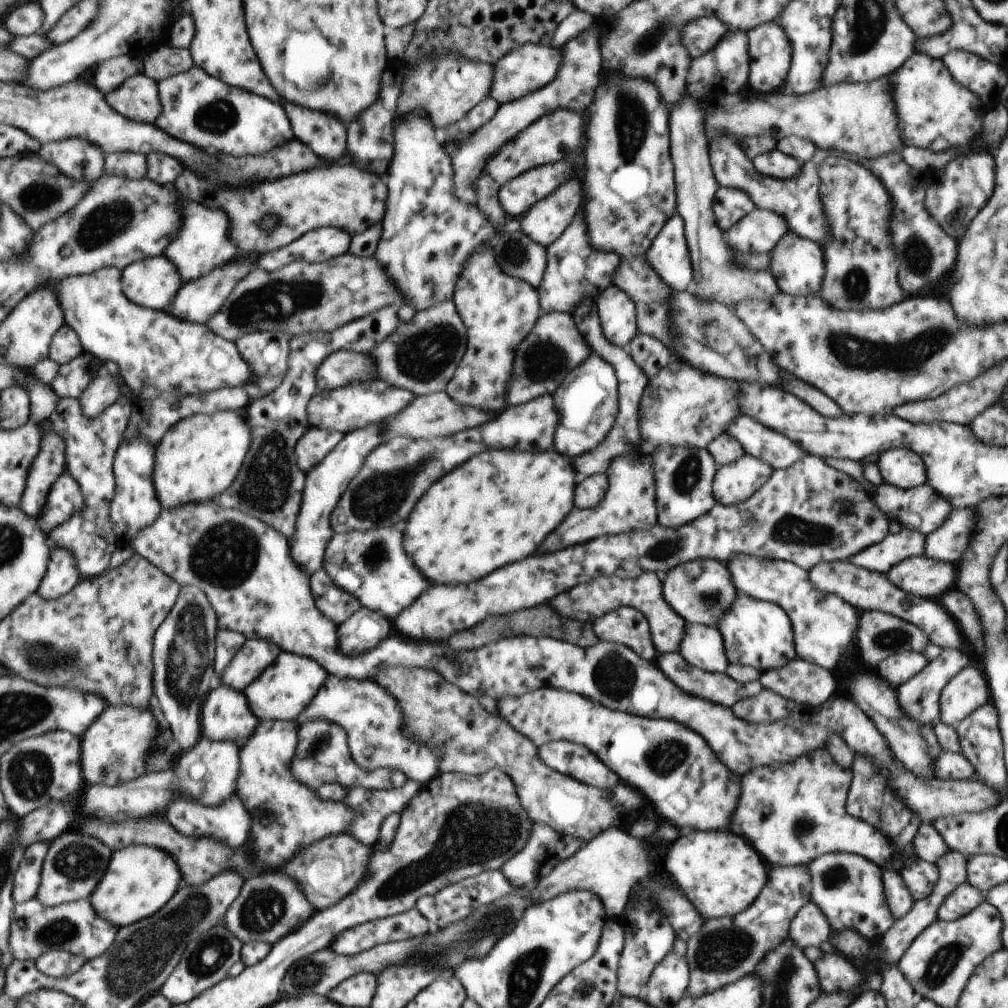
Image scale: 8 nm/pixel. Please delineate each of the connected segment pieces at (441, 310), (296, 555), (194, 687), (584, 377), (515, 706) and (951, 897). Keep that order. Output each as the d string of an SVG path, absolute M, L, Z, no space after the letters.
M453 301L441 302L425 311L416 311L408 322L399 322L394 333L370 352L378 378L392 386L412 391L415 396L445 391L464 356L467 328Z
M367 426L357 431L347 432L336 448L314 469L305 474L303 497L296 519L294 538L290 537L288 542L292 560L308 576L323 566L327 544L334 534L330 522L332 511L352 479L360 472L366 457L382 442L384 442L382 426Z
M183 586L179 590L180 602L172 610L172 618L164 626L156 629L154 648L156 648L156 666L154 672L154 694L162 710L164 720L172 726L172 736L180 748L192 748L200 738L200 720L202 720L203 702L217 678L215 673L215 636L219 630L217 614L208 597L200 587Z
M594 352L580 367L569 372L563 384L552 394L560 412L560 426L554 435L556 450L560 454L576 458L603 444L608 430L615 425L619 411L618 387L614 367Z
M548 687L528 692L524 696L506 695L497 700L496 706L500 718L508 722L516 732L527 736L536 746L550 741L570 741L587 746L619 776L620 782L632 786L647 805L652 802L658 814L680 826L680 830L717 831L732 828L730 820L738 806L740 776L730 774L730 770L718 760L704 738L691 728L670 719L651 719L615 711L578 693Z
M966 881L944 899L937 910L937 918L940 922L955 921L972 912L984 900L983 892Z

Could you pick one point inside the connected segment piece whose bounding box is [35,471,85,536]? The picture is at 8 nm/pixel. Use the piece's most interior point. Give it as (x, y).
(65, 499)

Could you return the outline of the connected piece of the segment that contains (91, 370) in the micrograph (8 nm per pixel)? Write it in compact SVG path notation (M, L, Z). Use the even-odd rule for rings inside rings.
M80 354L76 362L70 362L59 369L59 374L50 386L53 391L60 397L72 396L78 399L78 396L86 390L96 376L96 370L100 366L100 360L96 360L90 354Z

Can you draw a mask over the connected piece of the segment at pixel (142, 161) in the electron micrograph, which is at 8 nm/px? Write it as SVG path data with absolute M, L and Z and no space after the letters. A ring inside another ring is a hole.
M122 151L106 155L104 174L141 179L147 176L147 158L142 153Z

